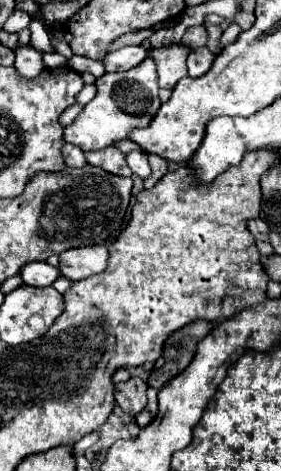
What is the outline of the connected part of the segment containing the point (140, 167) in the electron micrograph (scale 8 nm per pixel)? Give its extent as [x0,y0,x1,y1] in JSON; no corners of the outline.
[127,149,151,179]

